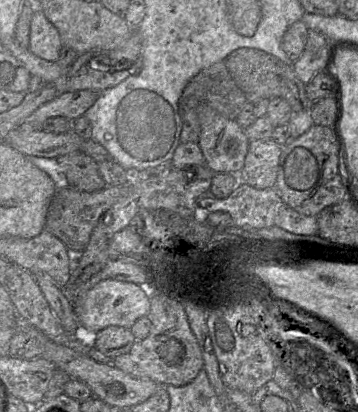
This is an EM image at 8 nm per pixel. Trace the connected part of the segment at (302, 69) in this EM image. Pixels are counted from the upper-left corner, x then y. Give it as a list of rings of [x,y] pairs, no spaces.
[[[309,30],[305,49],[300,58],[292,64],[296,76],[307,84],[319,72],[323,72],[327,57],[327,39],[316,31]]]

